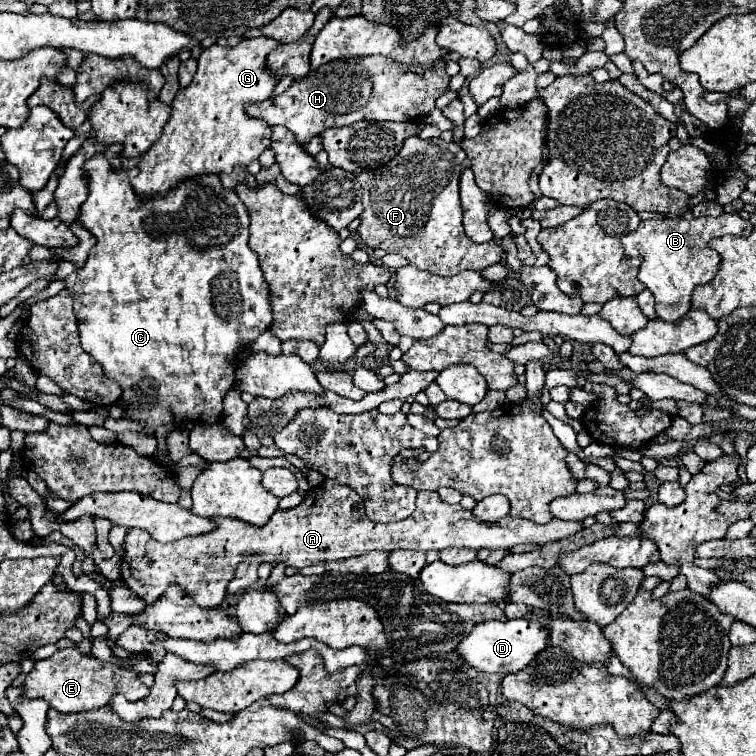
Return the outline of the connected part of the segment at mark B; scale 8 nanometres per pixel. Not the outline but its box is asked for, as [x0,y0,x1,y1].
[622,213,752,321]

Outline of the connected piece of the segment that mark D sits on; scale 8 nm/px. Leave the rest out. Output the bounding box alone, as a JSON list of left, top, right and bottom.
[456,619,550,675]

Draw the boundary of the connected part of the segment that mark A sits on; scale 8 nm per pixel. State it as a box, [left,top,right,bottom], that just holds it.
[124,479,584,607]

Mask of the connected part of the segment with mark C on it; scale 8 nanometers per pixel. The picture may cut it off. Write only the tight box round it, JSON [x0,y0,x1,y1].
[64,153,272,433]

